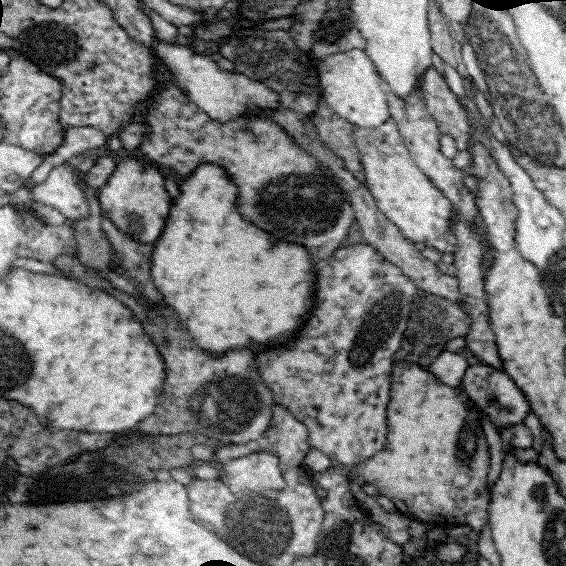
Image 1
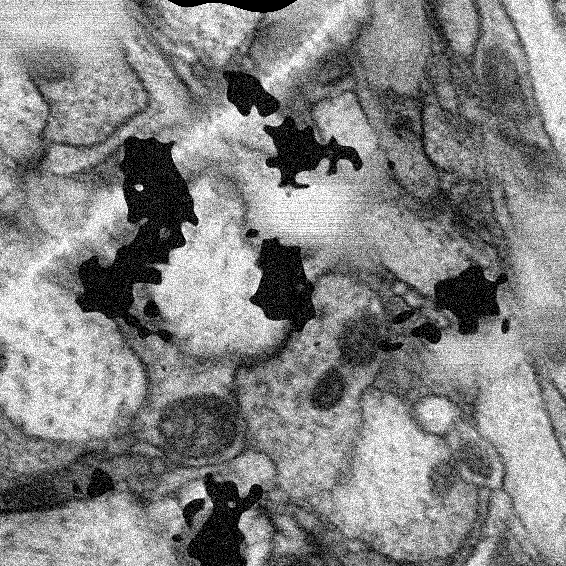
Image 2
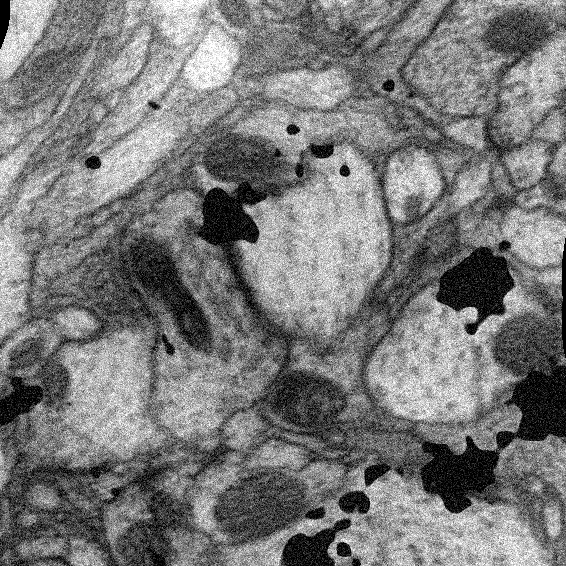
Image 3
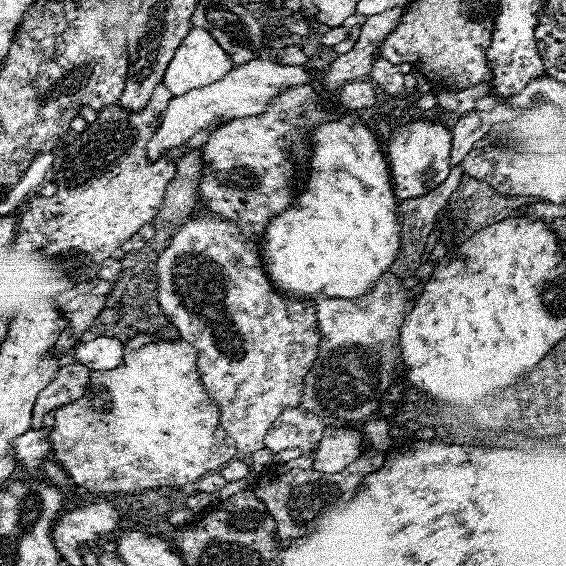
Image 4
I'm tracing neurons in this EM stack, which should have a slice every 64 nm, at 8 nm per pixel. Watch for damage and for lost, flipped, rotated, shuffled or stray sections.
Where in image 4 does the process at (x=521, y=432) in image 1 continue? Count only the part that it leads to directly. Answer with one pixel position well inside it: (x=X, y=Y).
(x=32, y=447)

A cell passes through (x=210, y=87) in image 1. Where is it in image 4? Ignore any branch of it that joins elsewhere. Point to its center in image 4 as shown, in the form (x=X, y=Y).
(x=242, y=95)

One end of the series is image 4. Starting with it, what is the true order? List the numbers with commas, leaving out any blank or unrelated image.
4, 2, 3, 1

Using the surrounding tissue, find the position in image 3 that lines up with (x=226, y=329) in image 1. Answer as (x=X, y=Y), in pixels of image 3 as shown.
(x=315, y=327)

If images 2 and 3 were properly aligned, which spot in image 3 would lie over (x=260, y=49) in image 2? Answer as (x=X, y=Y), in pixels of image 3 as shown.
(x=297, y=0)

